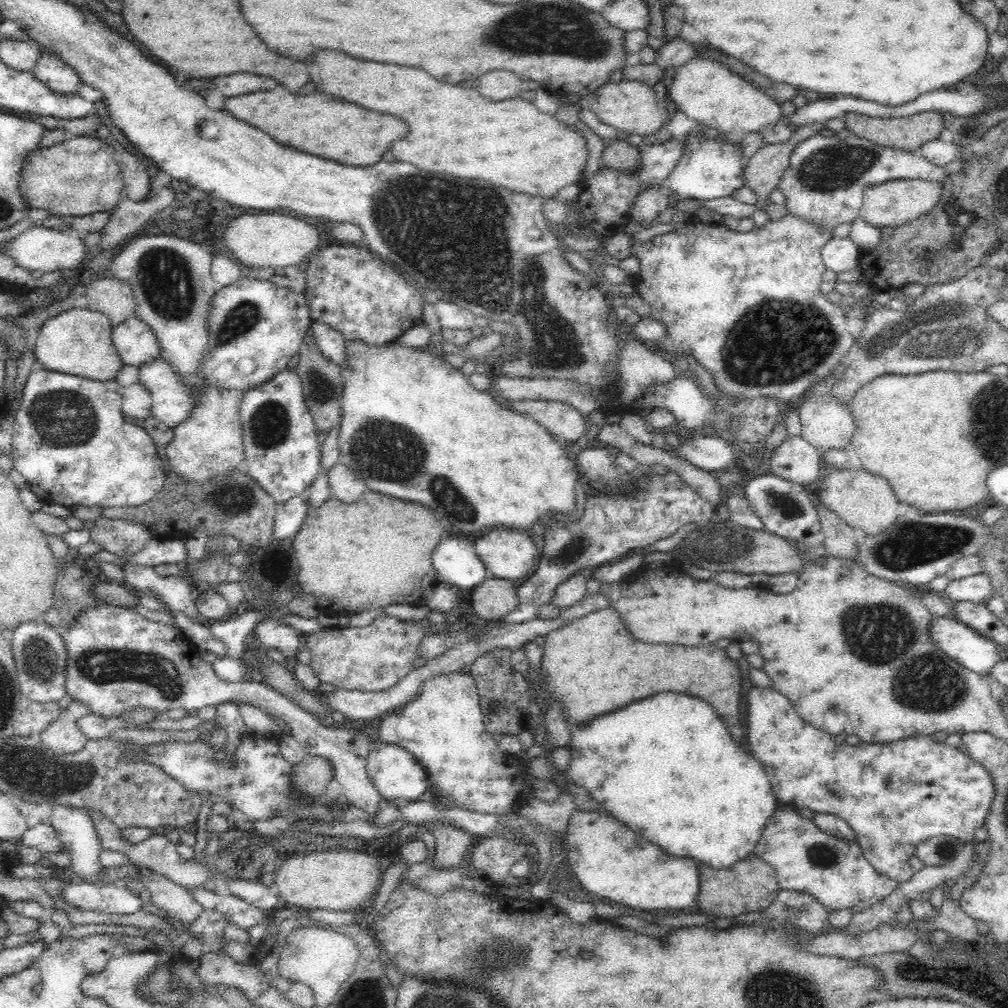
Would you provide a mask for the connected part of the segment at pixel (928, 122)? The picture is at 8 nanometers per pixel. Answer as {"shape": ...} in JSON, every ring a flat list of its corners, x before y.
{"shape":[[919,112,912,116,903,117,871,117,856,113,848,113,844,116,845,128,852,135,865,138,884,148,913,151,920,148,924,143,936,140,945,129,944,116,939,112]]}

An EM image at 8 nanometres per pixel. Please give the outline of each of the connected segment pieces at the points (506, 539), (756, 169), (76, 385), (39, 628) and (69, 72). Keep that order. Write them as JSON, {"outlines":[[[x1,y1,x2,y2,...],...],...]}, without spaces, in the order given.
{"outlines":[[[494,528,476,538,474,551,487,570,487,577,518,580,534,570,534,560,540,553,537,540,524,530]],[[823,124,800,125,793,130,787,143,766,144,751,156,742,170,742,186,751,188,759,200,767,201,772,190,776,189,794,146,813,136]],[[41,369,36,372,30,372,26,385,23,389,24,400,22,400,22,408,16,413,14,424,14,435,12,440,11,463,14,469,26,479,26,485,42,502,46,504,57,504,65,507,135,507,149,500,162,490,164,483,168,479,164,475,162,469,162,460,157,451,157,445,148,435,144,428,140,428,136,424,130,424,124,419,123,413,123,387,118,385,116,381,110,380,92,380,82,378,63,372,52,372,48,369]],[[41,619,18,624,8,633,20,687,36,703,57,703,66,695,66,650,61,632]],[[41,54,32,74,50,91,60,95,78,95,79,87,83,84,74,69,52,55]]]}

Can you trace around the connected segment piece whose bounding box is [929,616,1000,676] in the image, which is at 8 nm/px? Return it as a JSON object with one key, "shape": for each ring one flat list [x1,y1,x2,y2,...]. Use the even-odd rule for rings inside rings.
{"shape":[[933,617,929,631,938,650,968,671,988,676,999,662,998,644,956,618]]}

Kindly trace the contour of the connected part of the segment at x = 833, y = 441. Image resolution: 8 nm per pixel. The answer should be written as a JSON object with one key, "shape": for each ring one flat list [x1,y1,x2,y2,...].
{"shape":[[811,389,796,406,800,412,803,440,819,451,830,448,844,449,849,446,856,426,850,404,838,401,838,397,832,397,831,390,814,392]]}

